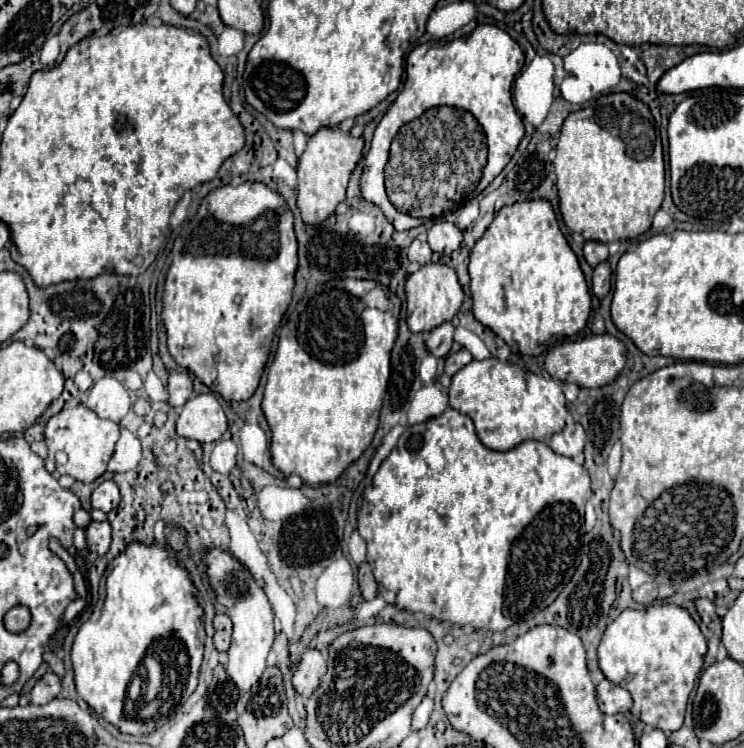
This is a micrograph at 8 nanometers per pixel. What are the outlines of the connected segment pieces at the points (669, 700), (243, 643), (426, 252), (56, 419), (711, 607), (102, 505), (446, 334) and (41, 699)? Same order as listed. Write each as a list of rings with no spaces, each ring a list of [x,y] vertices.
[[[675,604],[623,610],[605,630],[599,644],[599,668],[607,680],[623,686],[631,698],[633,718],[675,732],[683,726],[689,694],[703,668],[705,636],[689,612]]]
[[[213,550],[205,556],[207,560],[207,572],[209,572],[209,582],[213,590],[217,592],[217,600],[227,606],[227,614],[233,620],[233,642],[231,648],[227,650],[229,662],[227,662],[227,674],[231,680],[237,684],[239,690],[249,690],[255,686],[267,668],[267,654],[273,646],[275,640],[275,628],[273,628],[273,610],[269,606],[269,600],[265,592],[255,584],[253,576],[249,574],[247,568],[239,564],[235,556],[229,552]]]
[[[421,238],[413,240],[413,244],[409,248],[409,260],[411,262],[419,262],[421,266],[425,266],[425,264],[431,262],[431,254],[433,252],[431,252],[431,248],[429,248],[429,244],[425,240],[421,240]]]
[[[79,404],[75,408],[63,408],[55,416],[51,416],[45,424],[43,436],[49,454],[67,454],[65,464],[55,464],[55,470],[59,474],[69,474],[79,482],[93,482],[107,470],[107,462],[113,456],[115,442],[119,440],[119,424],[99,418],[93,410]]]
[[[695,598],[693,604],[695,604],[699,616],[701,616],[705,622],[709,622],[709,618],[711,618],[713,612],[715,612],[715,604],[713,604],[711,600],[707,600],[707,598]]]
[[[105,480],[101,486],[97,486],[91,494],[91,506],[99,508],[103,512],[111,512],[119,504],[119,488],[113,480]]]
[[[445,322],[441,326],[437,326],[435,330],[429,332],[429,338],[425,340],[425,346],[429,350],[429,354],[433,354],[435,358],[443,358],[449,354],[453,344],[453,326],[451,322]]]
[[[53,672],[43,674],[43,678],[33,686],[31,690],[31,702],[33,704],[47,704],[53,698],[57,698],[61,692],[61,678]]]

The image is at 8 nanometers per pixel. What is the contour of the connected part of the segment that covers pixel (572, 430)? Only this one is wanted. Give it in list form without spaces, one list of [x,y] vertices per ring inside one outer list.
[[[577,422],[567,424],[561,432],[553,434],[549,446],[561,456],[575,458],[585,448],[585,430],[583,430],[583,426],[577,424]]]

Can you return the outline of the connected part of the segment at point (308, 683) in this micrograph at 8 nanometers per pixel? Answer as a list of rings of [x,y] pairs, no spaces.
[[[307,648],[299,662],[291,662],[291,684],[303,698],[311,696],[325,674],[325,658],[317,648]]]

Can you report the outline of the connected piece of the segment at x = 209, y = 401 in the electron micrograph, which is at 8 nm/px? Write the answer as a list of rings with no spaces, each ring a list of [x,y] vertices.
[[[197,394],[187,400],[179,420],[177,434],[187,440],[215,442],[227,432],[227,418],[216,395]]]

